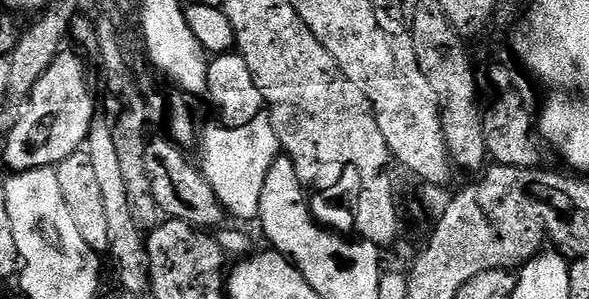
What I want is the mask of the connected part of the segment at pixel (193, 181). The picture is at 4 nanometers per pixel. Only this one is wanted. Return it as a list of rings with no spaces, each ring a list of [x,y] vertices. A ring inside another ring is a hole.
[[[149,139],[146,146],[146,172],[161,213],[171,219],[186,221],[201,230],[221,227],[226,213],[203,171],[197,165],[195,167],[171,139]]]

